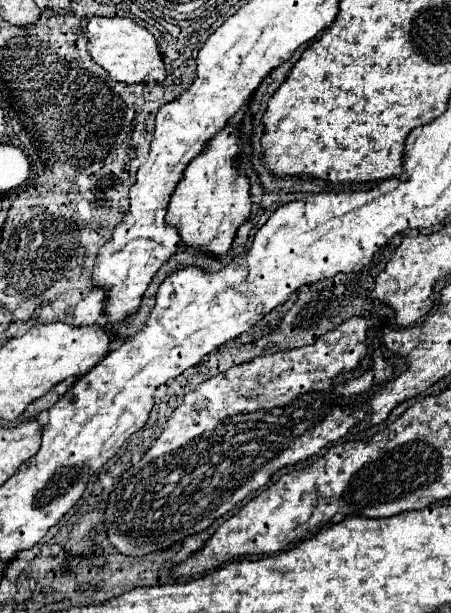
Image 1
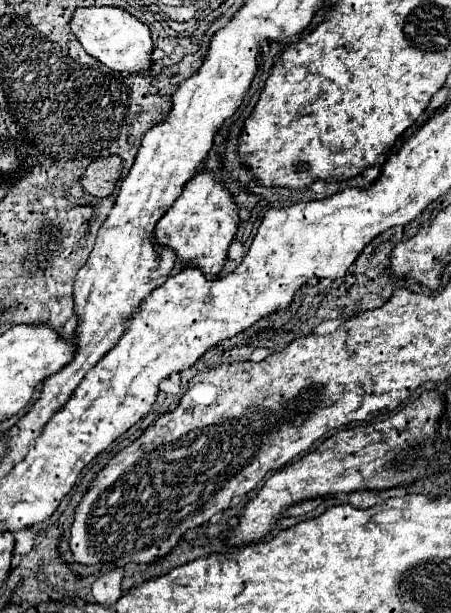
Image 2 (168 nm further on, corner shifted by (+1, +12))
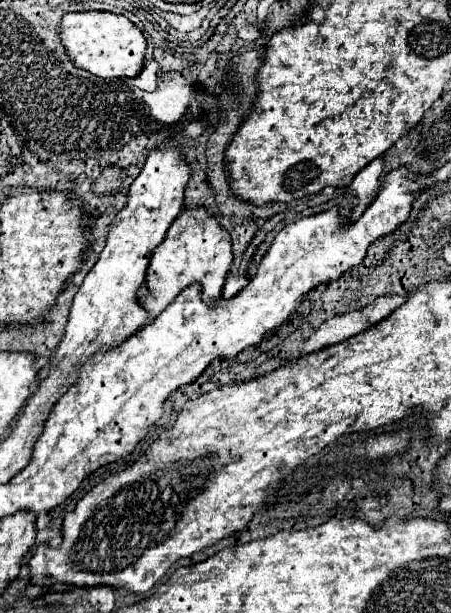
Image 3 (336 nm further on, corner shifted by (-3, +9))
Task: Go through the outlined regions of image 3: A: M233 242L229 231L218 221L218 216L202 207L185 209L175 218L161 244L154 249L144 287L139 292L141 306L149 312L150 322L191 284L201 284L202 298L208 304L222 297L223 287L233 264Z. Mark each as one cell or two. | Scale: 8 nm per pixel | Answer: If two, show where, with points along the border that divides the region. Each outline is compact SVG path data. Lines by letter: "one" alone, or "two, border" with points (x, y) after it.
A: one

